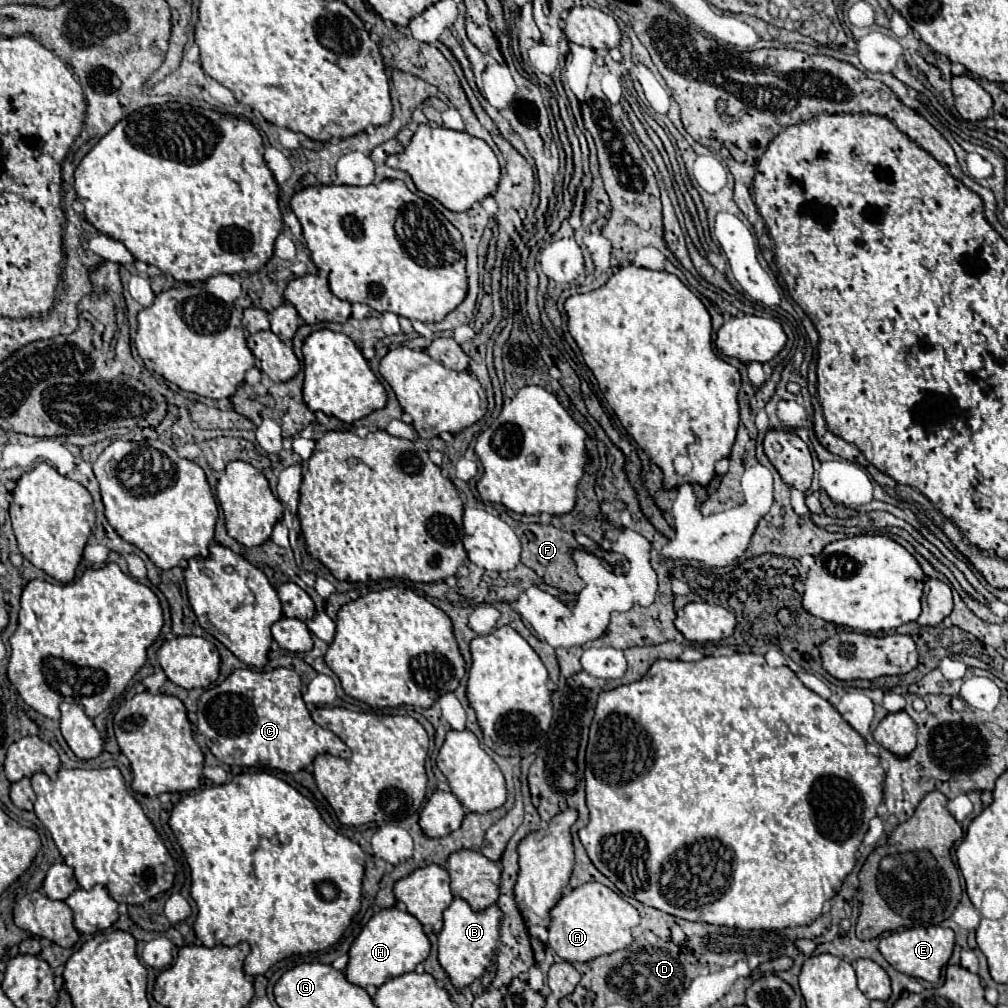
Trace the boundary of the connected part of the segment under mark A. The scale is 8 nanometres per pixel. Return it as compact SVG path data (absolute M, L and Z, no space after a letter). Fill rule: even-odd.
M583 884L557 902L551 910L549 946L567 962L591 962L603 954L627 948L633 942L631 928L639 924L639 912L603 884Z

